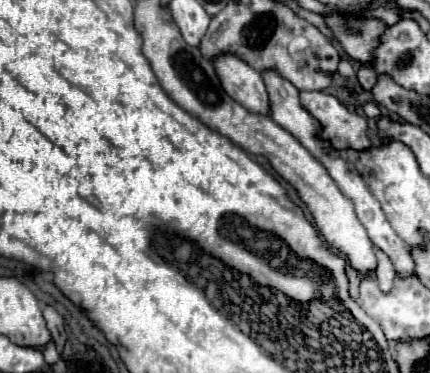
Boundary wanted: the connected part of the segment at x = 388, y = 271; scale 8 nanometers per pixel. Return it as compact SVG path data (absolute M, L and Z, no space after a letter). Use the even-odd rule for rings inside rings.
M376 249L376 253L378 253L378 269L376 269L374 275L376 275L376 279L378 279L380 291L382 291L382 293L390 293L392 287L394 287L394 277L396 277L394 267L390 265L390 259L388 259L380 249Z

